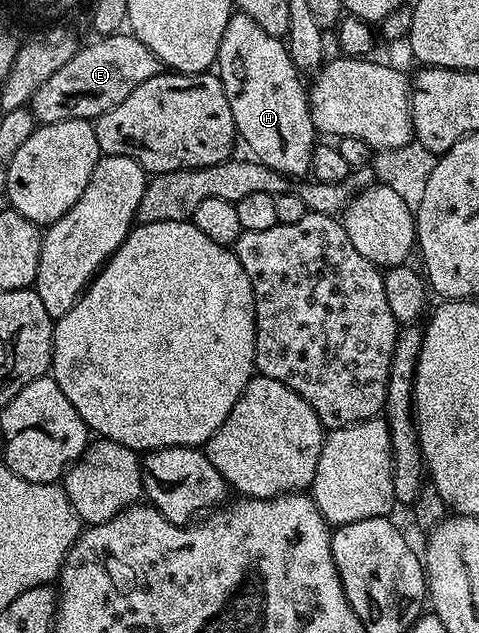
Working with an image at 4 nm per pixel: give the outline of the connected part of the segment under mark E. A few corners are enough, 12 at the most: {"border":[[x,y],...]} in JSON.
{"border":[[128,32],[79,47],[40,86],[37,123],[95,120],[162,65]]}

